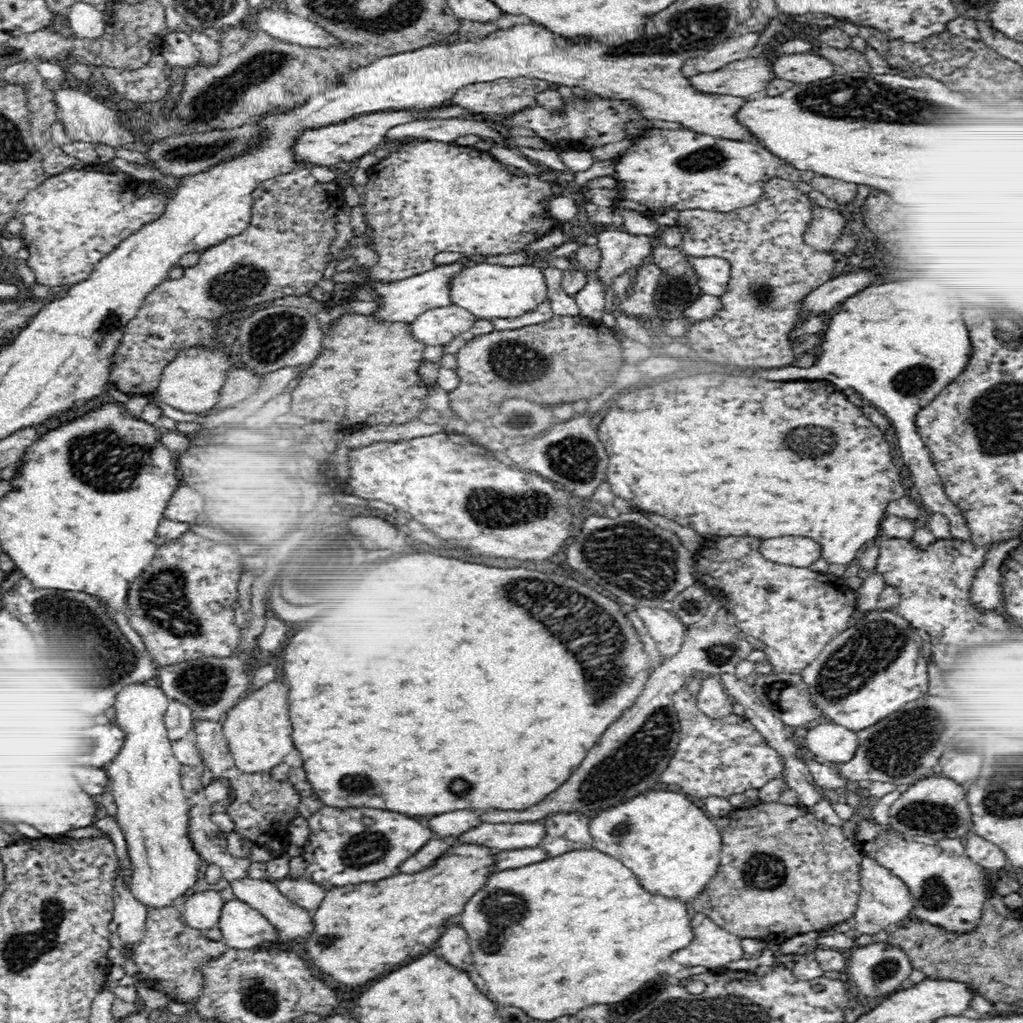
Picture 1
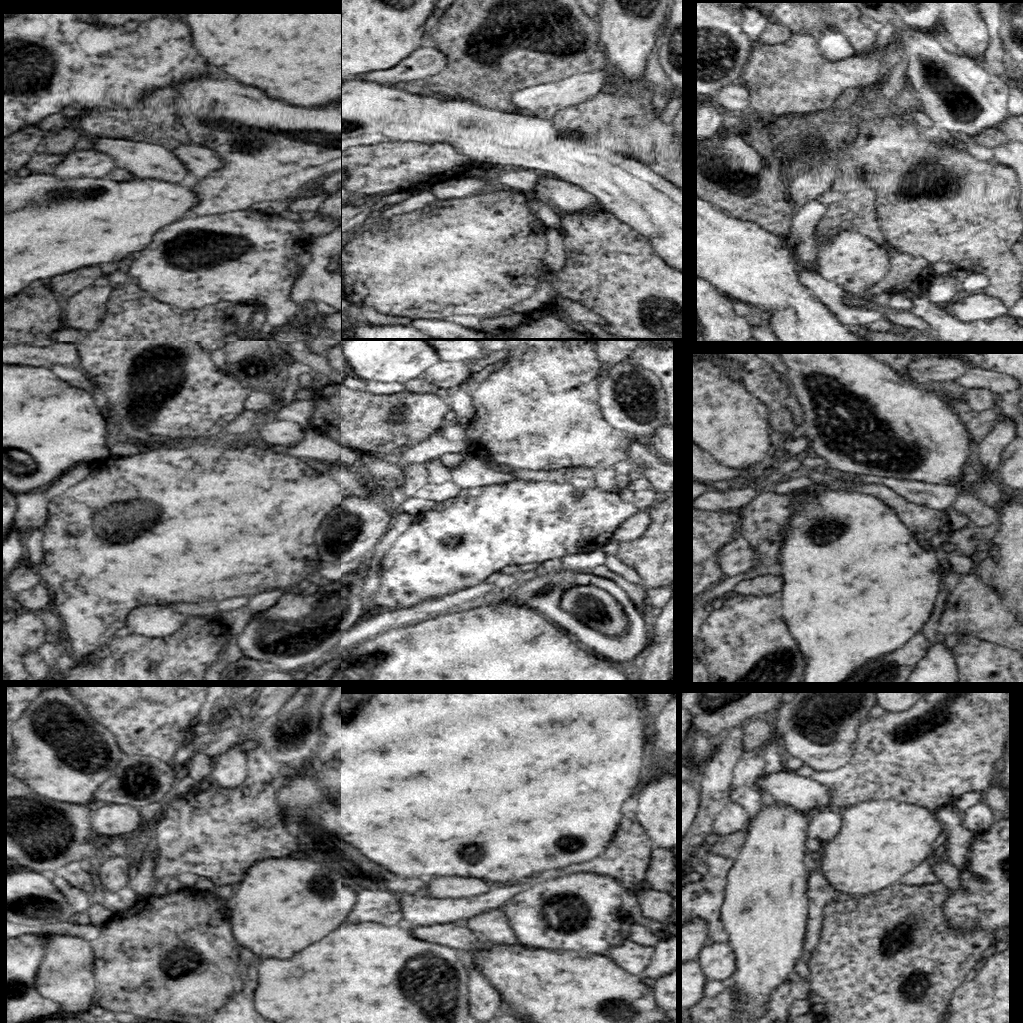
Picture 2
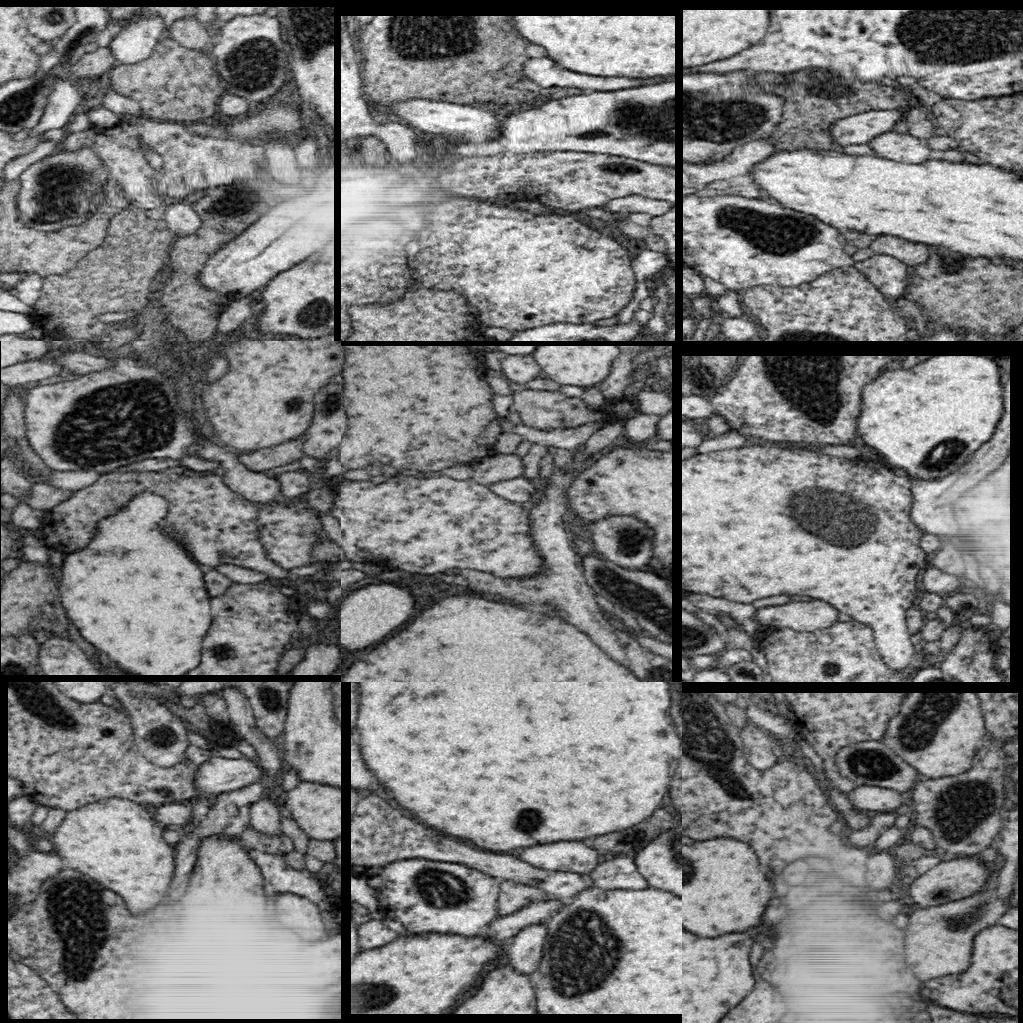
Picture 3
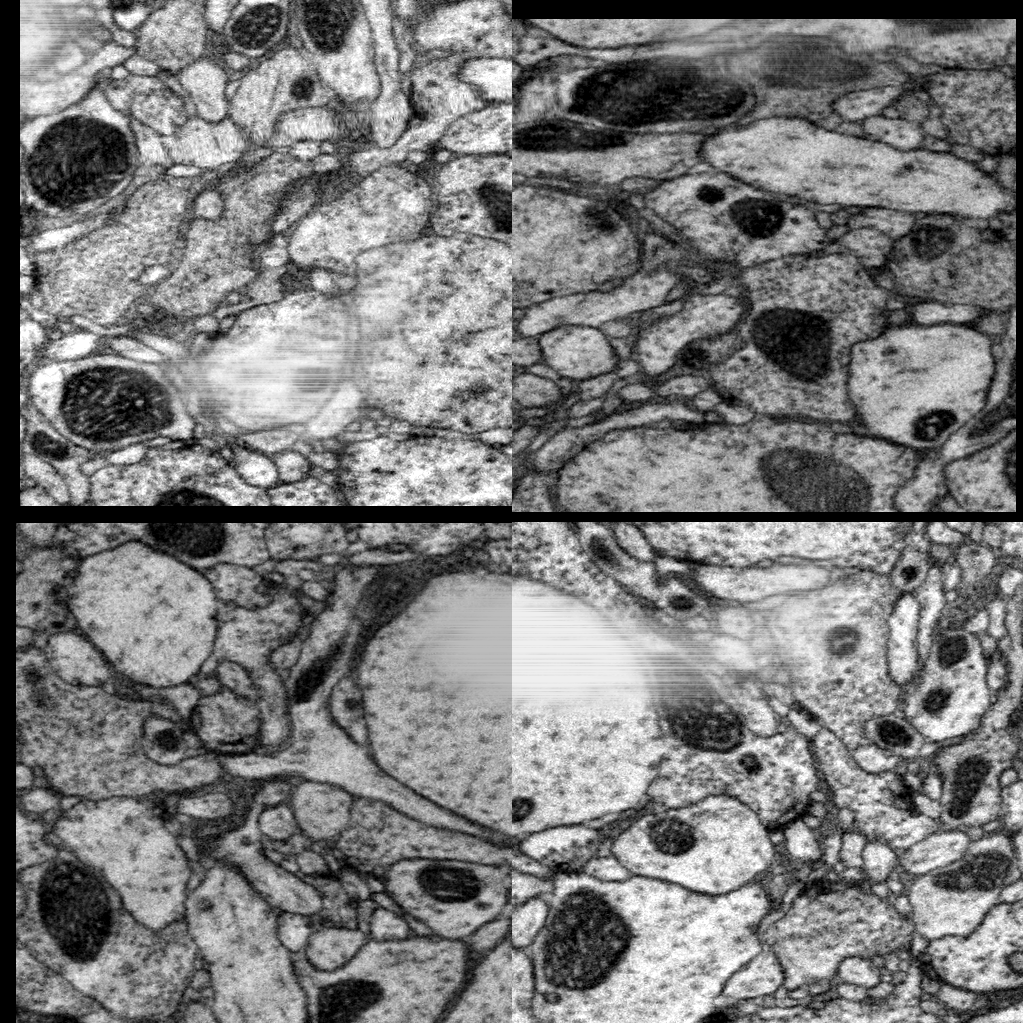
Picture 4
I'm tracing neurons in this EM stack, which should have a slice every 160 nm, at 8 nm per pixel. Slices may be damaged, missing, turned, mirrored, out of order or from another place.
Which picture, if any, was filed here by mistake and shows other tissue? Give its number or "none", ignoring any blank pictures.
none

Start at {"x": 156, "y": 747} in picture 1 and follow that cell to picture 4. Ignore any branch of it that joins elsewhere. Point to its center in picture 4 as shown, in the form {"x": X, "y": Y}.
{"x": 258, "y": 1001}

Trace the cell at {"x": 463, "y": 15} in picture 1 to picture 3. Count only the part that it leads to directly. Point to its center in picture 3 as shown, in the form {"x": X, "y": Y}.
{"x": 933, "y": 21}

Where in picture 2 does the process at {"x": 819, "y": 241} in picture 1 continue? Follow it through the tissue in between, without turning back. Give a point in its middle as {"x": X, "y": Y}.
{"x": 83, "y": 310}

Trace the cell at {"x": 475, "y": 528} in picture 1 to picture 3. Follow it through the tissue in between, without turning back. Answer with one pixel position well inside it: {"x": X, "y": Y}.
{"x": 427, "y": 526}

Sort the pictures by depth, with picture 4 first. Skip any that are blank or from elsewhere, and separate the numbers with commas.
4, 3, 2, 1

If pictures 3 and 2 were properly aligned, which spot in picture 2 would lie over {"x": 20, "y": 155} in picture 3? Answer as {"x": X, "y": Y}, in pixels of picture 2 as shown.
{"x": 952, "y": 137}

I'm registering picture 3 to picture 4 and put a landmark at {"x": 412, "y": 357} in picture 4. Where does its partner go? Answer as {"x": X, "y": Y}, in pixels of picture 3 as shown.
{"x": 393, "y": 394}

